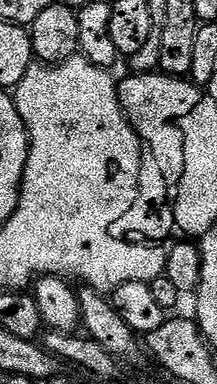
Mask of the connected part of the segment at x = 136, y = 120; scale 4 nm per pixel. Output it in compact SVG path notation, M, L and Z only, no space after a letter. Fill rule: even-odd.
M157 70L143 74L128 74L125 80L118 84L120 90L120 104L128 115L128 121L136 129L147 150L160 148L158 142L166 141L166 132L173 134L174 122L183 121L186 114L191 113L197 105L201 85L192 83L191 79L178 76L165 76ZM164 134L164 136L162 136Z

